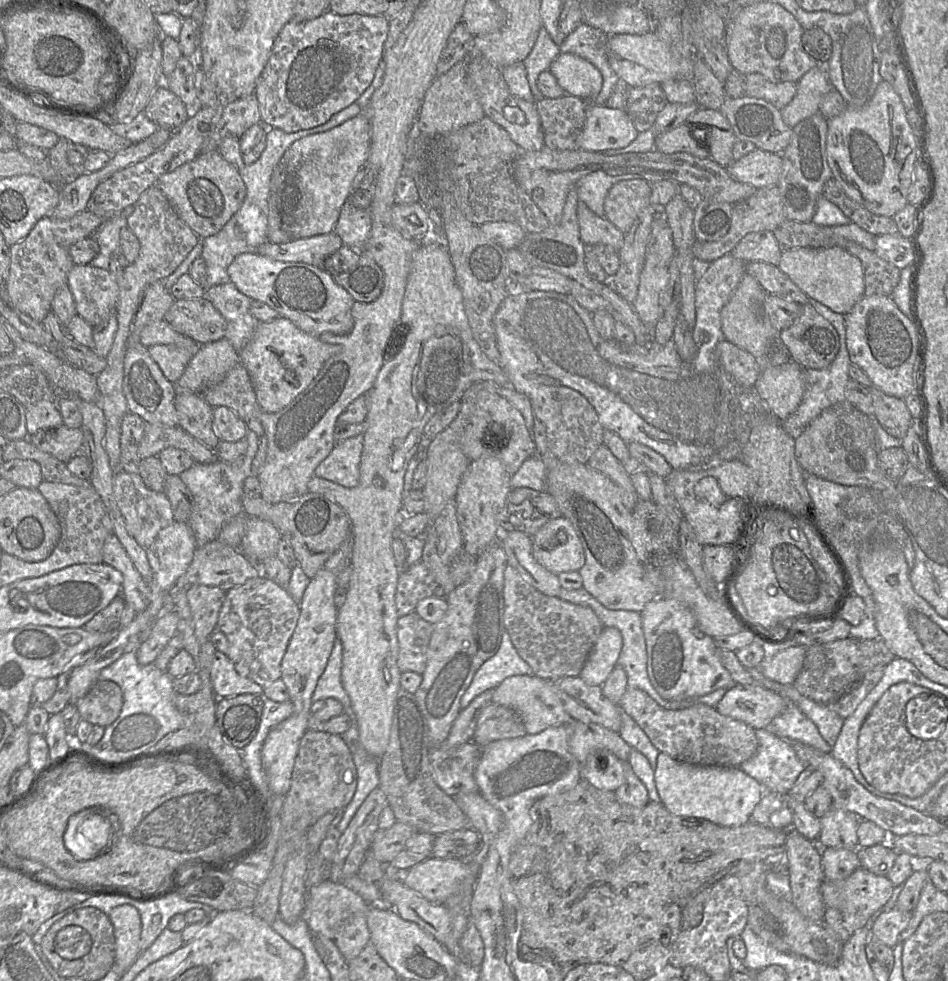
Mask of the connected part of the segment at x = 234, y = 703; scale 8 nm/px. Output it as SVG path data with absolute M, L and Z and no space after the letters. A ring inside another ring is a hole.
M241 694L217 699L216 726L223 738L237 749L255 737L264 708L264 694Z

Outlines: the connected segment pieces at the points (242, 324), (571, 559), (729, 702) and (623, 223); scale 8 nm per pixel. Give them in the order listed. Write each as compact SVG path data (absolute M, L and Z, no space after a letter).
M232 283L205 288L205 296L227 323L225 339L239 354L260 323L250 312L252 299Z
M563 516L550 520L530 537L535 560L556 575L579 571L585 563L582 543Z
M734 685L715 707L716 711L754 729L766 729L787 707L780 694L760 685Z
M644 179L621 180L605 197L604 217L626 233L649 205L652 205L651 183Z

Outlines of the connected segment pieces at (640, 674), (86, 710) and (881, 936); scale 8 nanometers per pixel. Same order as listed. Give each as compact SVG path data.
M560 588L558 597L567 602L590 607L600 619L603 627L615 627L622 635L622 648L617 659L616 666L623 668L627 674L627 688L636 688L644 691L657 704L667 710L680 710L693 706L694 697L683 700L665 700L653 688L647 673L647 651L644 633L642 629L642 619L638 612L628 610L610 610L603 606L584 588L577 590L567 590Z
M99 680L76 703L76 707L82 720L93 726L107 727L119 717L123 702L123 692L118 684Z
M896 907L881 912L871 927L871 939L893 948L899 943L899 935L906 929L912 912L904 912Z

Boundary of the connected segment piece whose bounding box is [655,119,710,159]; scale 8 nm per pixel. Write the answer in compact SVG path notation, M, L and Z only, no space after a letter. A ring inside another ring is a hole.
M686 119L678 127L657 135L655 149L665 154L685 152L701 159L709 158L710 154L707 146L700 144L704 143L704 141L693 132L694 129L703 128L701 126L689 126ZM694 137L697 138L698 143L694 140Z

